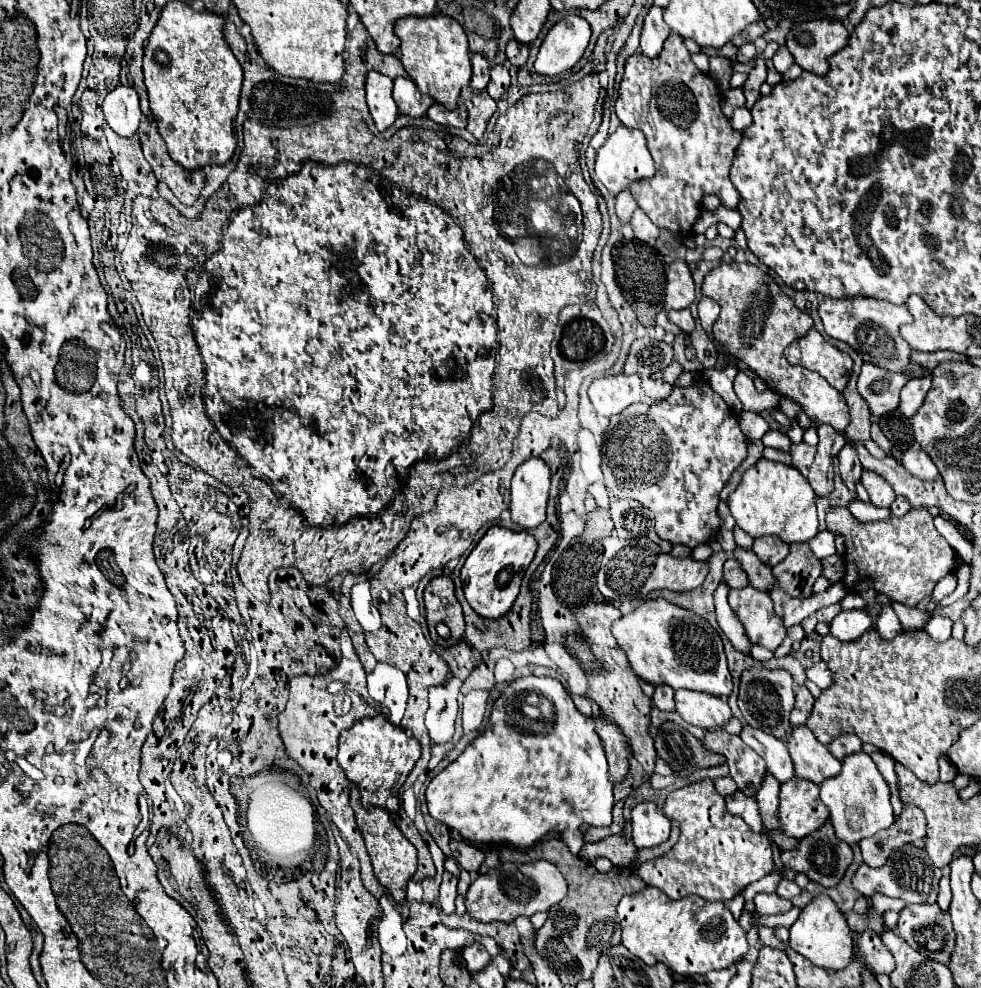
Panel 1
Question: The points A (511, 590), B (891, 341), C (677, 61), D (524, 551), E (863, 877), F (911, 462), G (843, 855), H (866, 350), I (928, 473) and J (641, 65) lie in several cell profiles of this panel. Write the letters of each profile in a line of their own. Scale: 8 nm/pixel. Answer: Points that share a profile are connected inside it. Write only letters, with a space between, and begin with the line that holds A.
A D
B H
C J
E
F I
G

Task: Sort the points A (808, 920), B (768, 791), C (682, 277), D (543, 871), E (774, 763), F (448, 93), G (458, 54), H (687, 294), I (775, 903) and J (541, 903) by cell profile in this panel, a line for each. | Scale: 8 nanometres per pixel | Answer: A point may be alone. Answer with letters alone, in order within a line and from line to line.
A
B
C H
D J
E
F G
I

